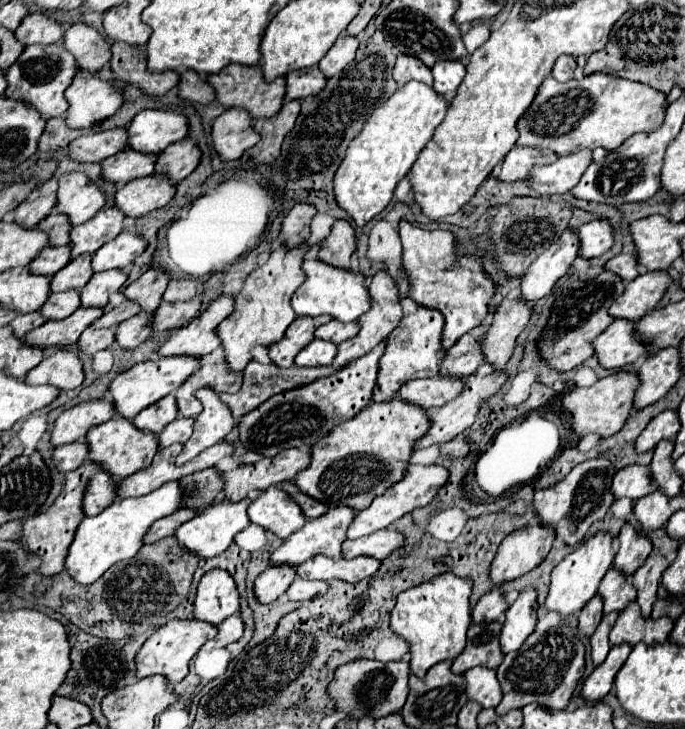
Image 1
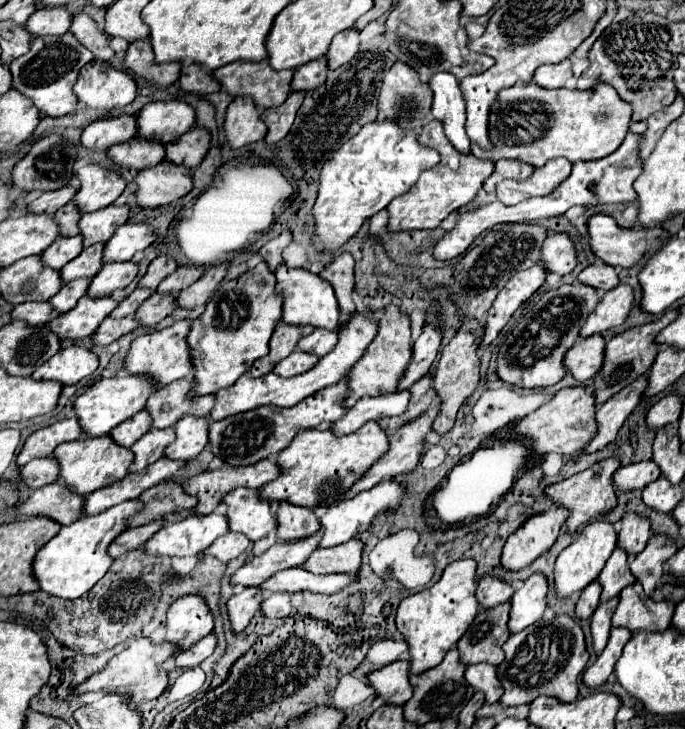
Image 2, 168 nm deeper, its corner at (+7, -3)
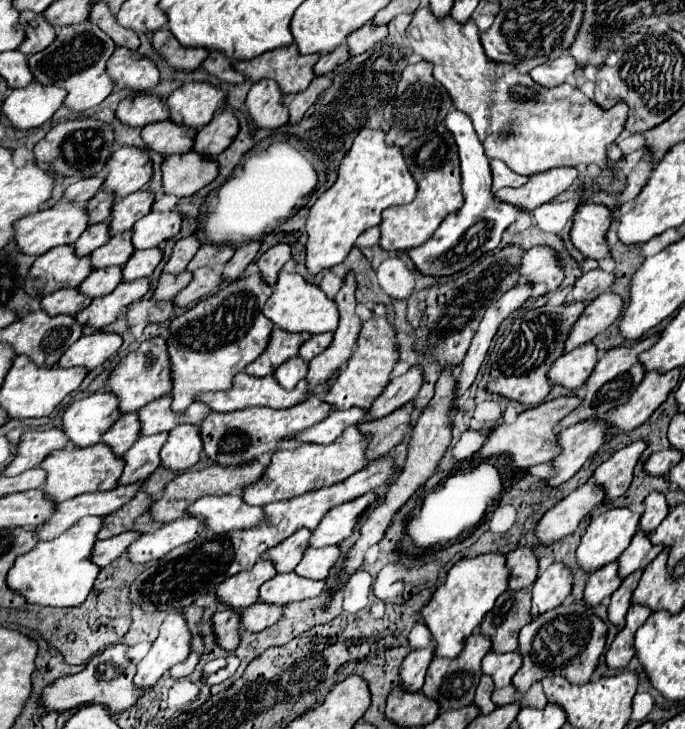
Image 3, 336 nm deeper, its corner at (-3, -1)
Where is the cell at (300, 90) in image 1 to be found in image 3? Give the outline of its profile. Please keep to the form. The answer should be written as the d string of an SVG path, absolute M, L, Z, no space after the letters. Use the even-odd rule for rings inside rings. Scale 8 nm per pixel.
M344 44L342 48L336 48L336 50L330 52L330 54L322 54L320 60L318 60L316 66L314 66L314 74L316 74L316 76L324 76L324 74L332 72L338 64L342 64L342 62L348 60L350 54L346 54L346 52L348 52L348 46Z

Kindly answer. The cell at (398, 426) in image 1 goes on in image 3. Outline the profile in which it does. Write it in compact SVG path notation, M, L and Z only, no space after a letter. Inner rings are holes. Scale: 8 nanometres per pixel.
M350 426L332 444L316 446L310 442L302 442L296 448L278 450L272 454L272 462L266 468L264 476L256 484L250 484L246 488L242 492L242 498L244 498L244 502L254 504L254 506L266 506L268 502L290 500L290 498L302 496L306 492L320 490L324 486L334 486L336 482L344 482L344 478L356 474L358 470L362 470L368 464L366 450L368 450L368 434L360 432L358 426Z

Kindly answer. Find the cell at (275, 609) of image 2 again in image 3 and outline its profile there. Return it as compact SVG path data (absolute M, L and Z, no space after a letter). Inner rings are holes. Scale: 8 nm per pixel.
M256 602L242 612L242 626L250 632L260 632L274 626L280 618L284 618L284 606Z

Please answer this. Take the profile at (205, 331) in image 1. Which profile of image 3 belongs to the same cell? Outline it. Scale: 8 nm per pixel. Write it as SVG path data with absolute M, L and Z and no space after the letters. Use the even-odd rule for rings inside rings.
M162 336L150 338L142 342L134 352L124 356L110 376L110 390L120 398L120 410L124 410L124 414L138 412L144 404L168 394L172 390L172 376L170 376L166 338Z

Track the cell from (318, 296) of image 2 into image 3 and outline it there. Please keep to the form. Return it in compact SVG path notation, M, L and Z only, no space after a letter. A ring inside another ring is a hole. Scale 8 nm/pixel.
M280 272L278 282L274 286L272 296L268 298L264 306L266 318L270 318L278 328L288 330L288 332L310 332L310 334L320 334L320 332L334 332L338 326L338 306L334 300L330 300L316 284L306 282L300 274L290 274L290 272Z

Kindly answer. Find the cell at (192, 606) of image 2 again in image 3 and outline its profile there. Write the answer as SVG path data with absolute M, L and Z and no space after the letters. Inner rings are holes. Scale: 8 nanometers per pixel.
M172 612L160 628L160 636L154 640L150 652L138 662L136 686L148 690L156 680L166 674L174 664L182 662L190 654L192 632L182 612Z

